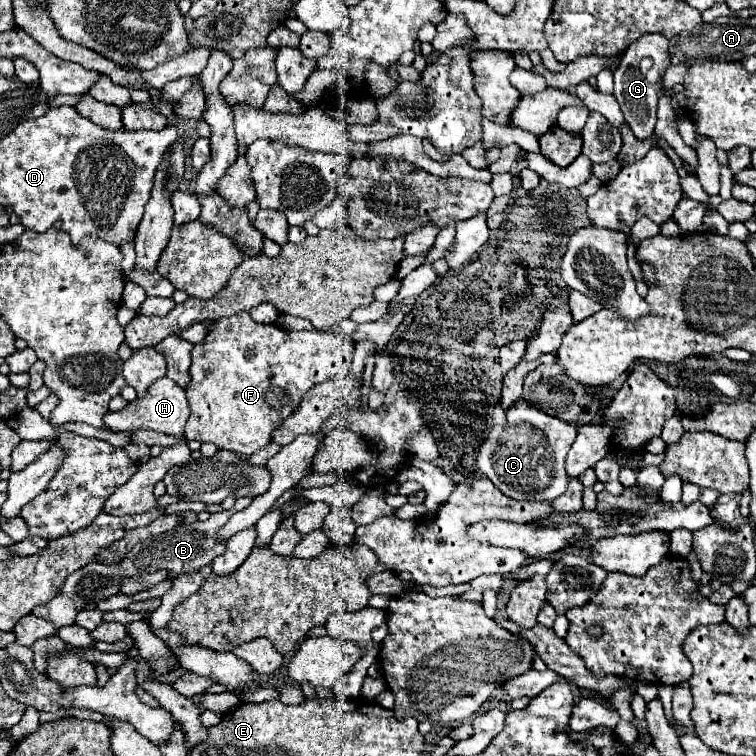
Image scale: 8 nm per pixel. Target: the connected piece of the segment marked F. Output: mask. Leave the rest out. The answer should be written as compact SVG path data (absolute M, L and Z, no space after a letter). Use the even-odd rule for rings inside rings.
M239 312L239 314L233 314L229 318L219 318L215 322L205 322L209 324L209 334L205 338L205 342L201 344L195 344L193 350L191 350L191 368L189 368L189 374L191 374L191 380L189 384L185 386L185 394L187 394L187 402L189 402L189 408L191 408L191 416L187 420L187 426L185 426L185 438L187 440L201 440L201 442L213 442L217 448L223 448L223 450L233 450L237 454L245 454L245 456L251 456L253 452L265 448L267 444L271 444L273 440L273 430L281 426L281 422L293 414L303 396L315 386L315 384L321 384L329 378L335 378L335 376L347 376L349 374L349 368L351 368L351 358L353 358L353 340L351 336L343 336L343 334L337 334L337 332L319 332L319 330L301 330L301 332L293 332L293 330L285 330L277 324L259 324L255 322L249 312Z

